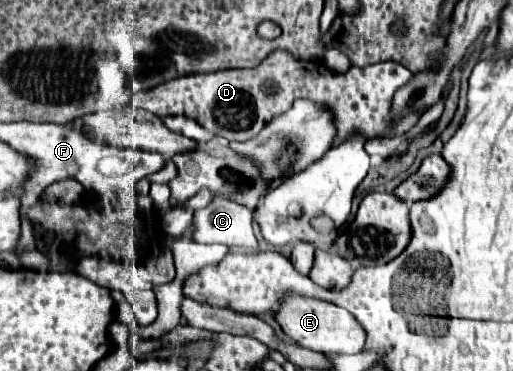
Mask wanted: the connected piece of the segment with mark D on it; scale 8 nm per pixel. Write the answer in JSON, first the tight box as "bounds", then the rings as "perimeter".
{"bounds":[131,50,413,144],"perimeter":[[[273,50],[255,68],[181,76],[151,90],[133,94],[131,104],[133,108],[143,108],[161,118],[187,116],[215,136],[245,142],[247,138],[255,138],[273,114],[289,110],[295,98],[313,98],[333,110],[339,132],[335,140],[337,144],[345,134],[349,134],[349,130],[361,130],[365,138],[385,134],[389,128],[389,100],[409,78],[413,78],[413,74],[395,62],[379,62],[365,68],[351,66],[347,74],[337,74],[321,62],[295,60],[285,50]]]}

